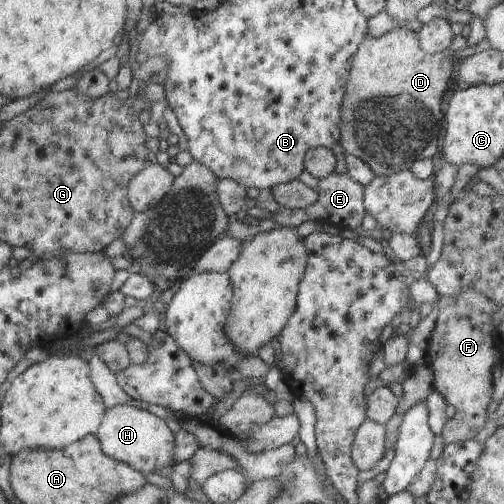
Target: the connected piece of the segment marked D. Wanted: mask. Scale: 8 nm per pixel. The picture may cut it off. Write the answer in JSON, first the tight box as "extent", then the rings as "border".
{"extent":[339,28,456,175],"border":[[[396,28],[380,38],[376,38],[368,34],[360,43],[351,63],[352,68],[349,70],[348,80],[343,94],[343,102],[340,107],[342,134],[339,143],[342,145],[342,148],[344,148],[345,153],[364,161],[369,168],[373,170],[374,175],[389,175],[397,170],[410,168],[413,162],[424,158],[439,159],[439,153],[441,145],[443,144],[447,123],[444,110],[440,108],[440,105],[442,104],[442,98],[444,96],[444,92],[446,92],[446,88],[448,88],[448,84],[453,82],[454,72],[456,69],[456,59],[453,57],[453,54],[449,50],[436,54],[427,53],[420,46],[419,38],[414,31],[406,28]]]}

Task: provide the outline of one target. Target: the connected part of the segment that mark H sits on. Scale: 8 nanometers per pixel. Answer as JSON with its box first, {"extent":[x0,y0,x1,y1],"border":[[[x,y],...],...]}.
{"extent":[96,405,178,477],"border":[[[129,405],[107,409],[107,416],[96,436],[103,442],[103,449],[112,458],[128,463],[144,474],[170,470],[169,474],[173,477],[174,468],[178,466],[176,432],[168,426],[166,419],[160,418],[147,409]]]}

